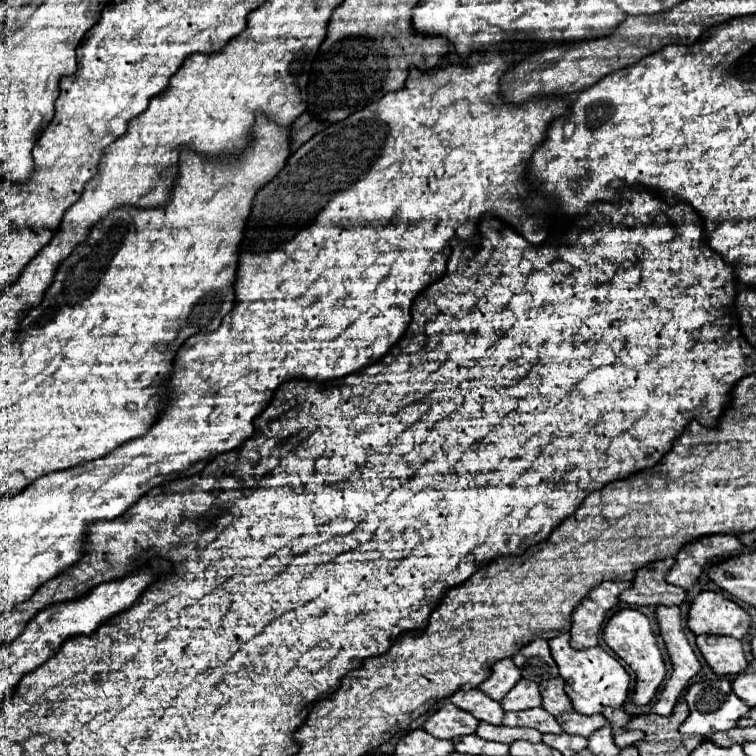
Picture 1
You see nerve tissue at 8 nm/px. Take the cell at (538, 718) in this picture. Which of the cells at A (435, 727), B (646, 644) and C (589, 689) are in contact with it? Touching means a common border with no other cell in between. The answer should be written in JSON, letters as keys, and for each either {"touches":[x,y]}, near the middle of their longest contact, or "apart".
{"A":"apart","B":"apart","C":"apart"}

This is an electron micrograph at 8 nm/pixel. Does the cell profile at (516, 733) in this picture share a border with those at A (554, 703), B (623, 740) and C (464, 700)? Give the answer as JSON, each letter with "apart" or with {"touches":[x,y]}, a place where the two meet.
{"A":"apart","B":"apart","C":{"touches":[490,723]}}

